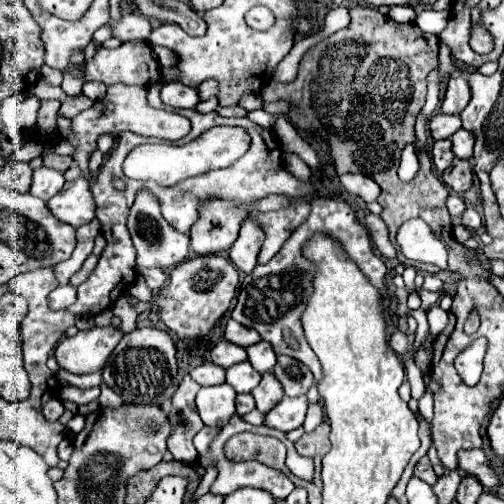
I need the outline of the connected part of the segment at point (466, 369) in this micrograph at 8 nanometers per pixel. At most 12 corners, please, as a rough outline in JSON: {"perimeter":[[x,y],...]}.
{"perimeter":[[478,338],[456,357],[467,386],[479,382],[487,340]]}

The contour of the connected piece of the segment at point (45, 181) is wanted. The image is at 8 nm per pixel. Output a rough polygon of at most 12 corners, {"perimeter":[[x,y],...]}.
{"perimeter":[[41,166],[29,192],[47,202],[61,192],[61,172]]}

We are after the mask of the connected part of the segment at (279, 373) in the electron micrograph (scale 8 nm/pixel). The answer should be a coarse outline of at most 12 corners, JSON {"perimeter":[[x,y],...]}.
{"perimeter":[[279,354],[273,374],[287,396],[307,394],[313,374]]}

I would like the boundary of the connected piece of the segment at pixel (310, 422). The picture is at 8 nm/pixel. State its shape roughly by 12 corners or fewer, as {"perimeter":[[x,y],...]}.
{"perimeter":[[323,398],[309,406],[303,428],[313,432],[323,422]]}

